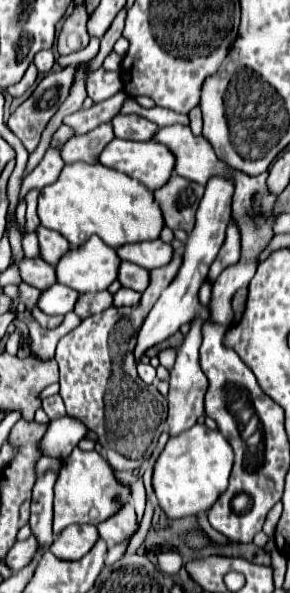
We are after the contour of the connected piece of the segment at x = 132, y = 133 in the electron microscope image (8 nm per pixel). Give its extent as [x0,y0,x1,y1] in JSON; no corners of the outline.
[112,115,158,141]

